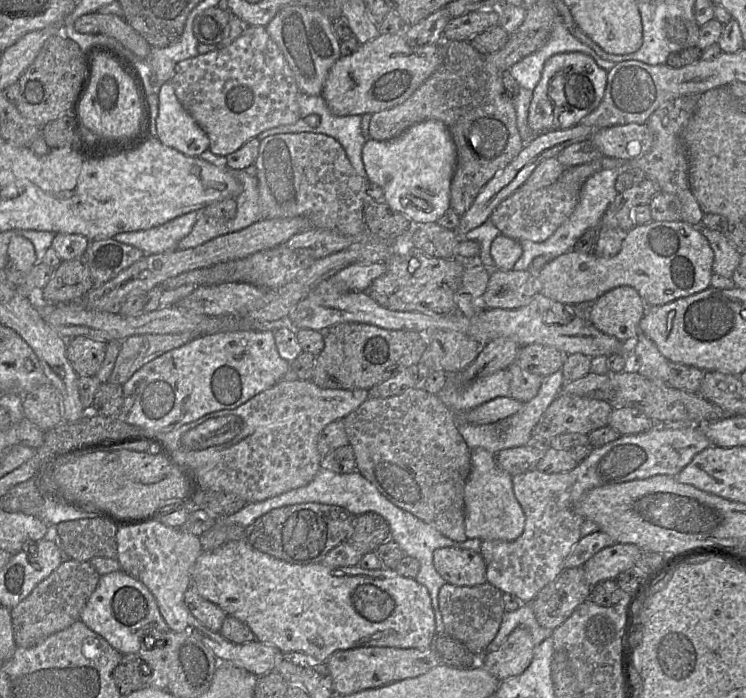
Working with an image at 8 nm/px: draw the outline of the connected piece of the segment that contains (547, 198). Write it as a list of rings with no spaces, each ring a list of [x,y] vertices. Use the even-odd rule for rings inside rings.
[[[559,181],[537,190],[518,189],[496,207],[489,220],[501,235],[508,238],[519,242],[543,242],[573,213],[579,201],[580,190],[579,187],[569,187]]]

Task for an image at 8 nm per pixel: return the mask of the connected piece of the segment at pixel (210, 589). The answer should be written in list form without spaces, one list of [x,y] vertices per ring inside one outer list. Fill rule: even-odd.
[[[240,539],[229,541],[212,551],[203,551],[192,569],[191,586],[195,588],[202,598],[220,607],[228,616],[234,617],[248,625],[258,642],[275,646],[282,653],[301,652],[320,662],[326,662],[336,651],[359,647],[392,647],[424,650],[433,647],[436,637],[435,614],[427,588],[416,582],[414,578],[399,575],[394,569],[381,568],[370,570],[358,566],[328,567],[321,563],[293,564],[260,552],[253,548],[246,539]]]

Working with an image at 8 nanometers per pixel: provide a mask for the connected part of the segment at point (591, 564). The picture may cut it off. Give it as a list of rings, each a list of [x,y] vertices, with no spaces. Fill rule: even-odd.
[[[615,543],[605,547],[582,566],[585,578],[592,587],[599,582],[616,579],[620,573],[635,565],[642,552],[634,544]]]

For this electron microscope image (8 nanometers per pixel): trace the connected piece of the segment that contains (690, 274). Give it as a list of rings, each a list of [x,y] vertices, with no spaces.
[[[651,221],[635,225],[625,236],[620,251],[613,257],[571,250],[547,263],[536,275],[538,293],[563,304],[592,304],[617,287],[633,287],[646,306],[661,306],[706,290],[711,286],[713,250],[699,227],[680,221]]]

